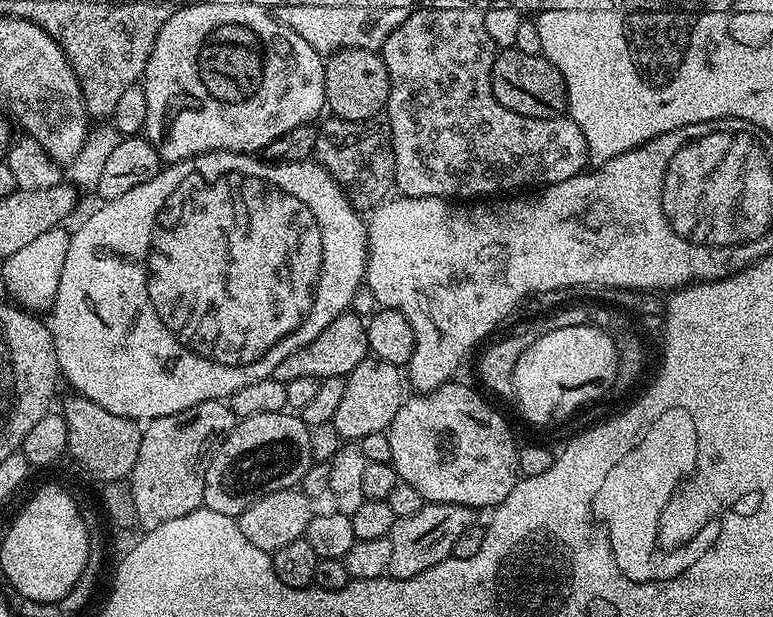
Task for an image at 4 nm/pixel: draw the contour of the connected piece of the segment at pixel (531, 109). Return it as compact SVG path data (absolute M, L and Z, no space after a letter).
M505 48L497 51L496 61L492 67L492 89L494 98L506 106L506 110L514 110L514 114L522 114L526 118L554 118L565 115L568 111L568 91L562 74L544 55L522 54L522 50Z

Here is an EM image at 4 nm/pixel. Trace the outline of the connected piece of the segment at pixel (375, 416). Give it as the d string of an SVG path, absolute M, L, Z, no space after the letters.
M375 358L363 360L354 366L352 373L346 377L346 391L332 419L341 441L359 442L366 438L366 434L387 432L390 422L394 422L394 414L398 414L406 399L406 380L400 377L400 372L397 365Z

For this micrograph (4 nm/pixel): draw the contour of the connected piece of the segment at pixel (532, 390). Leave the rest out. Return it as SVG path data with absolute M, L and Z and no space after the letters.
M595 323L567 324L541 331L514 366L514 403L532 424L560 420L596 400L618 377L616 342Z

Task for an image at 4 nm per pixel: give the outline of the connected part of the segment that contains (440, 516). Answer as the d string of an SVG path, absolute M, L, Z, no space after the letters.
M425 502L418 514L410 514L397 519L390 542L390 566L387 575L393 580L414 578L434 566L438 562L449 559L454 550L454 542L466 534L466 530L477 523L477 513L461 504L434 504Z

